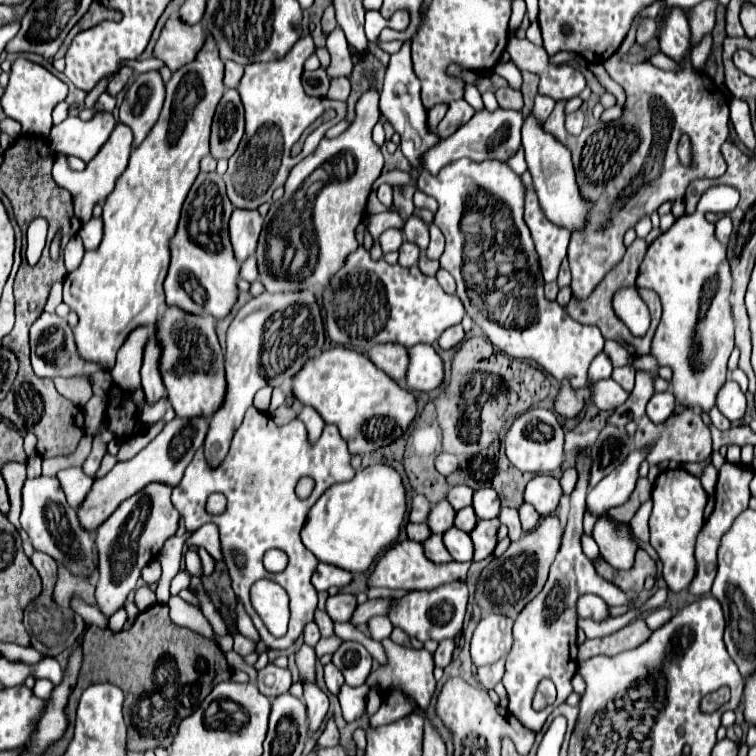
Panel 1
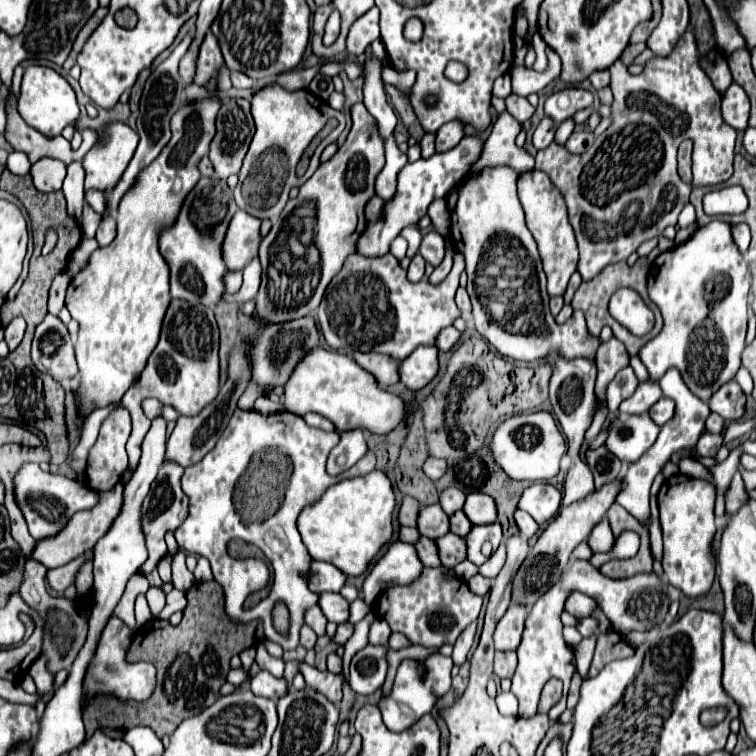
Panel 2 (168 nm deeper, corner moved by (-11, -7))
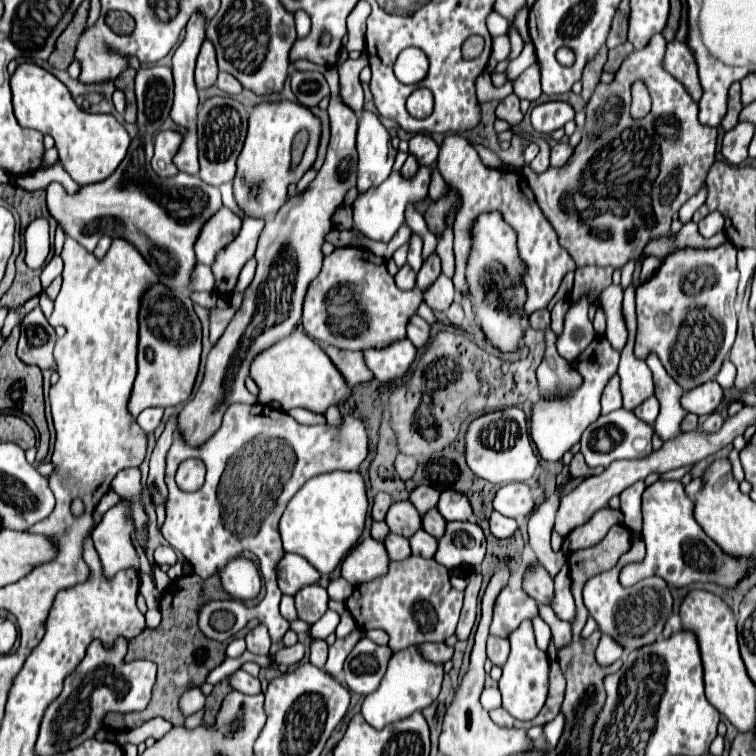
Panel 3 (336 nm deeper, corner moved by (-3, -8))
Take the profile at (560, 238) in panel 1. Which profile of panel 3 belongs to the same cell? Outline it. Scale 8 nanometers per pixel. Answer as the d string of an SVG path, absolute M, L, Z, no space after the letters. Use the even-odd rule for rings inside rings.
M447 136L445 138L445 142L441 144L439 158L437 158L437 168L439 168L441 176L445 178L445 182L461 192L461 208L457 212L455 226L453 226L453 232L455 232L453 284L455 284L455 288L459 292L467 292L465 262L467 262L467 250L471 248L469 228L471 228L475 216L479 216L481 212L499 210L499 212L503 212L503 218L507 218L507 224L511 224L517 230L519 254L523 256L525 264L527 264L527 278L525 278L525 286L527 286L527 292L529 292L527 312L531 314L539 308L547 308L547 304L551 302L551 298L559 290L559 284L561 284L563 276L567 272L575 270L575 264L573 264L571 256L567 254L567 250L561 248L559 238L555 234L555 228L551 226L551 222L541 212L525 176L521 172L515 172L515 170L487 168L481 162L477 150L461 136Z

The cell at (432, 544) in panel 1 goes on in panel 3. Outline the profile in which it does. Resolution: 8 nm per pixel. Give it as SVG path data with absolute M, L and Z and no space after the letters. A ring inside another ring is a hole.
M389 534L387 540L385 540L385 544L387 544L391 560L405 560L405 558L411 556L411 546L409 546L409 540L405 536Z

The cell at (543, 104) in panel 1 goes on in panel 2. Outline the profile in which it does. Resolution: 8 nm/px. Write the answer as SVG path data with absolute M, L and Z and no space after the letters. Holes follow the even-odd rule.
M545 117L545 119L539 123L539 127L537 127L535 133L533 133L533 145L535 145L537 151L539 151L539 149L547 149L547 147L551 145L555 129L557 129L557 123L551 121L549 117Z

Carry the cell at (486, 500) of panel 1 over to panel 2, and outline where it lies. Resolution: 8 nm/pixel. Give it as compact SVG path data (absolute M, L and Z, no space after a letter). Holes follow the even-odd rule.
M467 493L463 513L473 525L487 525L497 521L497 511L495 511L495 501L489 495L483 493Z

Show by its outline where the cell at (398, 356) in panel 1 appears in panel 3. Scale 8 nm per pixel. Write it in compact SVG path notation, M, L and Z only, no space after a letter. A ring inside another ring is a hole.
M323 346L323 350L327 352L327 356L331 356L339 372L343 372L347 384L357 386L363 382L371 382L375 378L363 360L363 352L343 352L335 346L327 346L327 348Z

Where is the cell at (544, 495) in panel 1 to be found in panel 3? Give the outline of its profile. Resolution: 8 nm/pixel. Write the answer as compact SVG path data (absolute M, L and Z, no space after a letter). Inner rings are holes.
M519 482L503 486L493 500L493 508L497 512L501 512L503 516L509 516L509 518L529 516L535 510L535 500L533 500L531 486L529 484L519 484Z

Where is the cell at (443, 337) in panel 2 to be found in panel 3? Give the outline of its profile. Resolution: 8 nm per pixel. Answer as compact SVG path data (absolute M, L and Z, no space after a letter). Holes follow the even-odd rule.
M413 316L411 324L407 326L407 336L421 350L431 340L431 324L427 324L421 316Z

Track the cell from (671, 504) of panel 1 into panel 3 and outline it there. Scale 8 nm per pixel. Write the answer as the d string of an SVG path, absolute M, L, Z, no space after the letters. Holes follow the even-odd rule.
M657 480L643 492L643 542L647 556L639 564L629 564L621 572L621 584L631 586L647 576L661 576L669 586L689 586L695 582L717 582L721 586L735 586L743 578L751 558L735 560L725 556L719 546L703 532L693 518L695 500L685 492L679 480Z

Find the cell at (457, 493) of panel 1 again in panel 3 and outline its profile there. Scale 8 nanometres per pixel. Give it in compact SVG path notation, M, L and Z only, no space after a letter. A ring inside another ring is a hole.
M419 486L411 492L411 502L415 504L415 508L419 508L419 512L429 512L431 508L437 506L439 502L439 490L437 488L431 488L431 486Z

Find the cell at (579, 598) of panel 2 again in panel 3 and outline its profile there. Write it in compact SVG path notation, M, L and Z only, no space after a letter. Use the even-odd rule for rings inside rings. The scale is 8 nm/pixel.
M539 564L525 574L523 590L525 590L531 598L535 598L539 604L551 606L551 600L555 598L553 578L551 578L549 572L547 572L543 566L539 566Z

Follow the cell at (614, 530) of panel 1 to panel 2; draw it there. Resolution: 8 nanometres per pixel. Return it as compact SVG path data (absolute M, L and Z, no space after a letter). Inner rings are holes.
M603 519L601 523L597 523L591 531L591 537L587 539L587 545L591 547L593 553L607 553L613 547L613 533L609 527L609 521Z

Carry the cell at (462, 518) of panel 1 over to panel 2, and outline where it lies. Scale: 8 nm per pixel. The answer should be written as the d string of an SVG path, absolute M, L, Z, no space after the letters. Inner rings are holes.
M455 511L455 513L449 517L449 529L451 529L451 533L465 537L465 535L469 533L469 529L471 529L471 523L469 523L469 519L463 515L463 511Z

